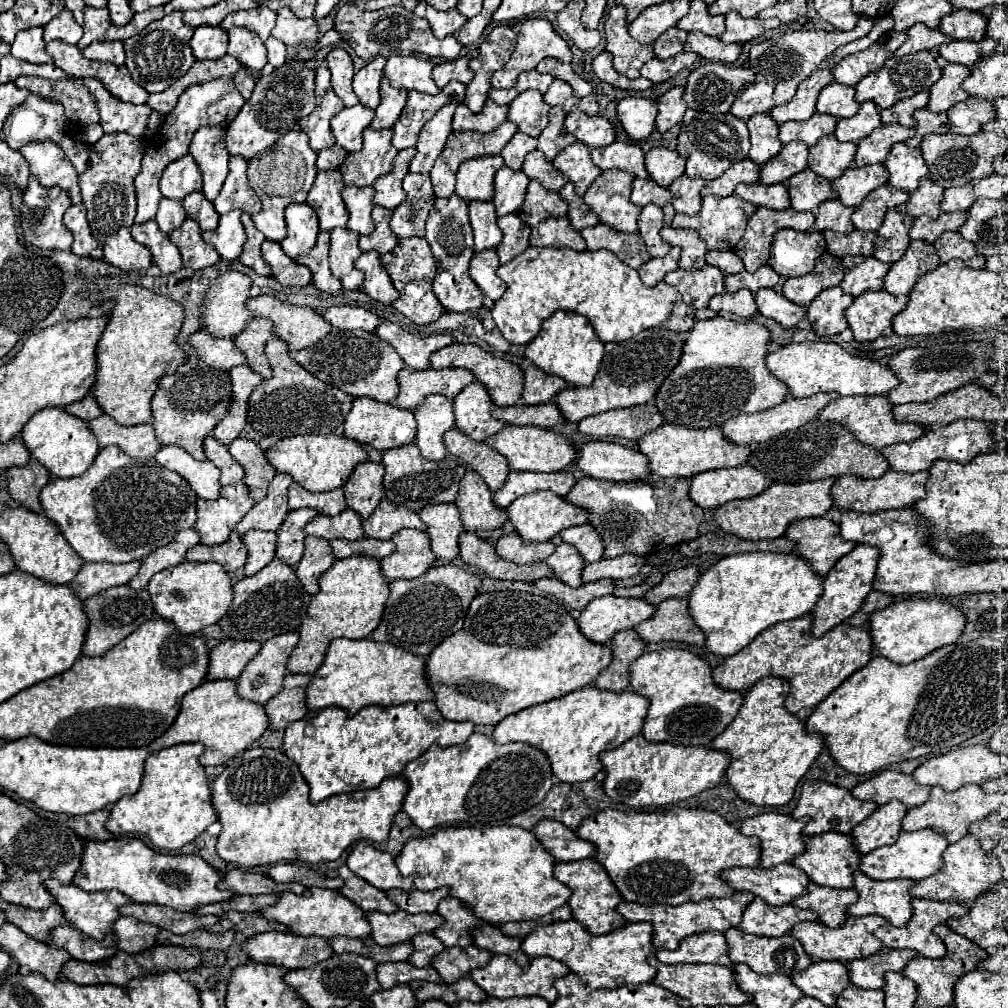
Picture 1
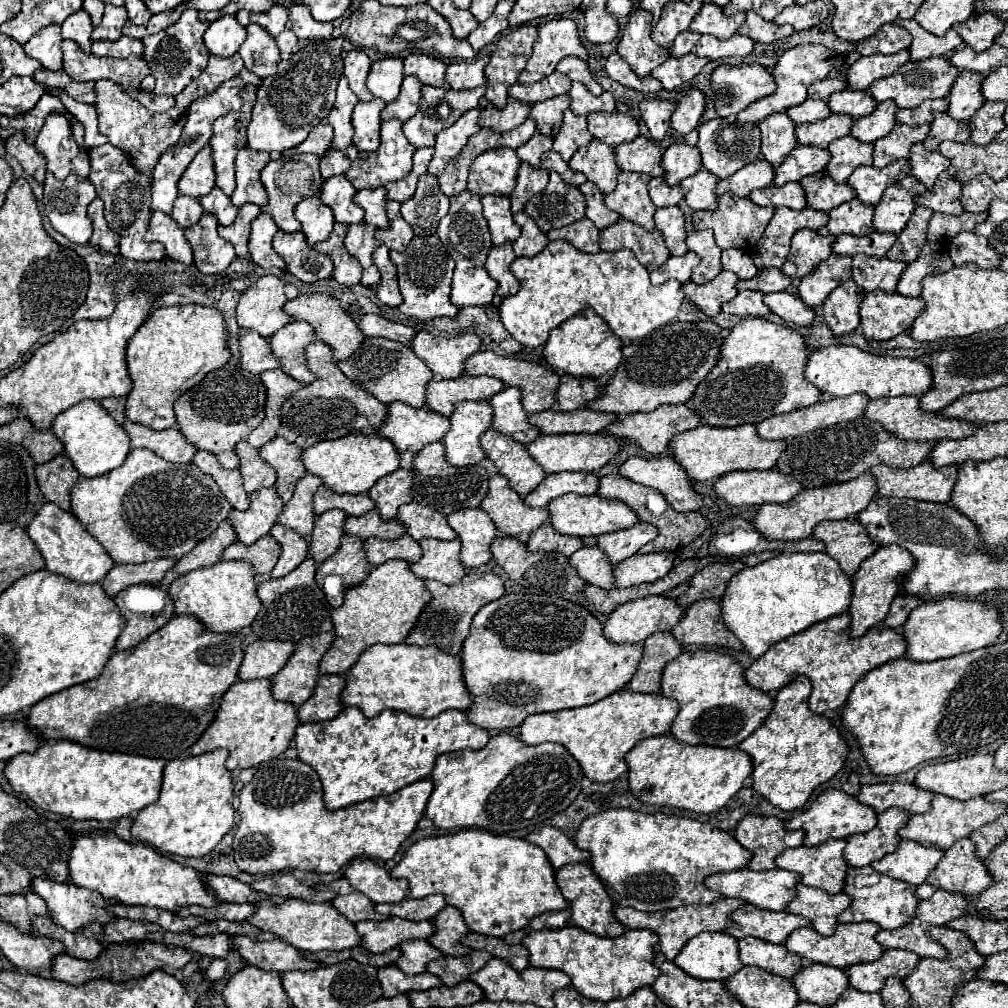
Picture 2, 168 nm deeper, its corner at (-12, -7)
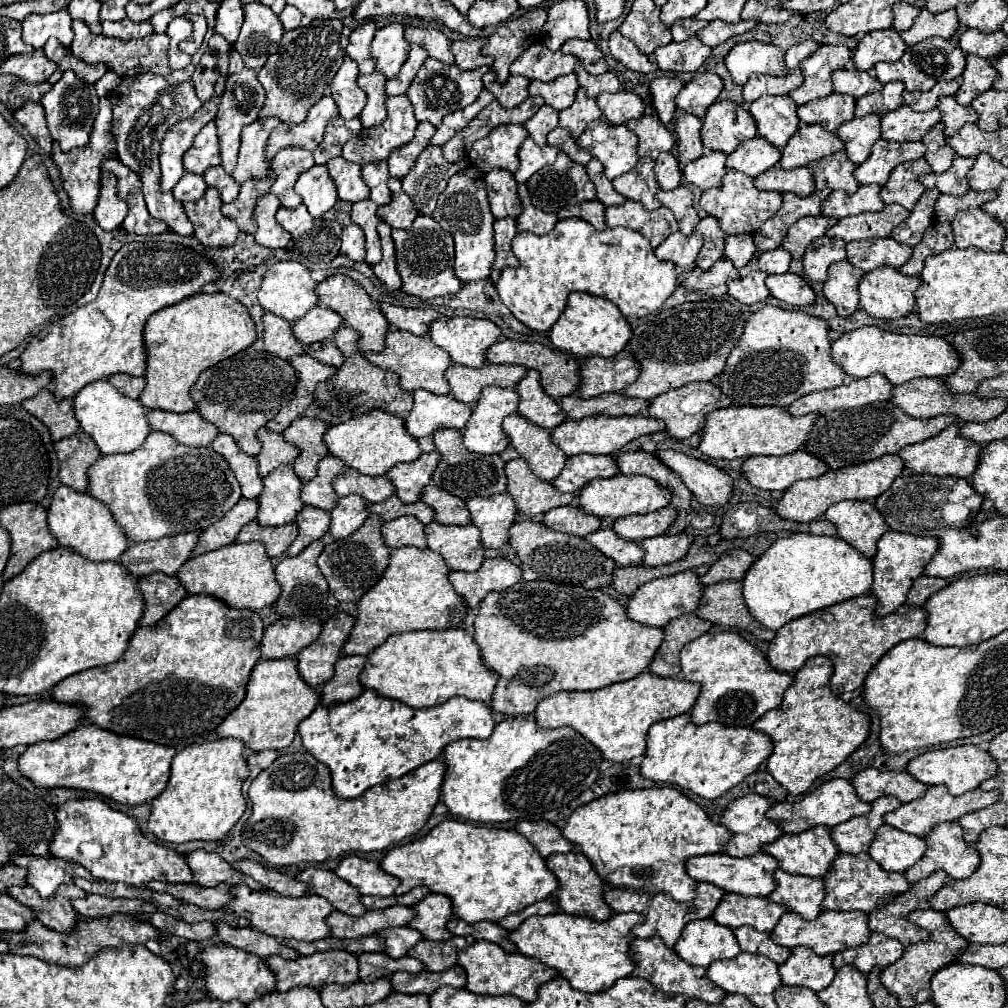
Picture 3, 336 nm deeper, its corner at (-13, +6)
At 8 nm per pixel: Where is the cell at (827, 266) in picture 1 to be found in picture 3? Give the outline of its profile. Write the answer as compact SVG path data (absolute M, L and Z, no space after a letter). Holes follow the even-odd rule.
M821 237L817 241L811 241L803 255L805 275L809 275L809 279L813 281L825 281L829 265L843 261L843 259L845 259L845 241L843 239Z

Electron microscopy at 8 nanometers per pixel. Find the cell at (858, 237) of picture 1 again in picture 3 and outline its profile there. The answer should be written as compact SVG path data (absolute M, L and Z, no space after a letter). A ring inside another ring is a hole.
M885 205L875 213L861 213L839 219L837 225L827 229L825 235L839 237L843 241L859 241L869 237L889 237L891 231L909 217L909 211L901 205Z

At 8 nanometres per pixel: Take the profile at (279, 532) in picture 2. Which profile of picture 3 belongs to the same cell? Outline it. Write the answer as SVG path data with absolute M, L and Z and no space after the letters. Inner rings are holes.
M307 505L299 515L297 515L297 521L299 525L299 535L297 539L291 543L291 547L287 549L287 555L293 557L293 555L299 555L309 543L321 539L327 531L329 531L329 523L331 523L331 515L323 509L317 509L317 507L311 507Z

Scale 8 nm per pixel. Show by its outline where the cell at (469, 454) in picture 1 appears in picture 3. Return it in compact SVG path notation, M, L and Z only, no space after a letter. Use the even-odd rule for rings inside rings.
M519 413L505 417L503 429L511 439L511 445L531 465L539 479L553 481L565 467L567 455L551 441L551 433L521 417Z

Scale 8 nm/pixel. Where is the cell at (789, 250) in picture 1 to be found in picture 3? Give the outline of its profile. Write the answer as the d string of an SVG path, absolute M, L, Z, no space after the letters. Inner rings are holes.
M817 215L817 217L803 217L799 219L793 227L789 227L787 231L787 237L783 239L783 247L791 253L791 257L795 259L801 259L807 245L819 237L825 235L825 231L829 227L833 227L837 223L835 217L823 217L823 215Z

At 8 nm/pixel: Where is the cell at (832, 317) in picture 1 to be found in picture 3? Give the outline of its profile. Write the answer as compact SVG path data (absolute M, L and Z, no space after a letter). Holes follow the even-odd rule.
M837 261L829 267L829 279L823 285L823 293L829 303L835 305L841 317L849 317L859 307L859 279L863 271L849 261Z

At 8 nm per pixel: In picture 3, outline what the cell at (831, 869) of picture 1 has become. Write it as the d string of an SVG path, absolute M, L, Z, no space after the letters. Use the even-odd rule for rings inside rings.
M813 827L799 835L783 833L781 839L761 849L775 857L779 867L787 873L809 877L823 877L825 871L829 871L829 863L833 863L833 857L839 853L827 827Z

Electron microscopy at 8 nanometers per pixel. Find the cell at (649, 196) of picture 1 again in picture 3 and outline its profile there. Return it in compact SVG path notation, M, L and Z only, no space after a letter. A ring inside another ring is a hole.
M661 153L657 157L655 175L657 175L657 181L659 181L661 189L665 189L665 191L675 189L675 187L679 187L683 183L683 175L681 175L681 169L679 169L679 161L675 159L673 153Z

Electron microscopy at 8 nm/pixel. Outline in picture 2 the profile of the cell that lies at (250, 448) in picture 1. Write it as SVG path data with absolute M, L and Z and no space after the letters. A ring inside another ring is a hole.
M274 438L258 450L260 458L276 470L276 490L280 492L282 502L288 502L294 492L296 480L300 480L306 470L300 462L300 448L292 446L284 438Z

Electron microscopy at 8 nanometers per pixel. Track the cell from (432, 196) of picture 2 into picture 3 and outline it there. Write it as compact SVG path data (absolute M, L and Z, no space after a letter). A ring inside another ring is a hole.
M437 145L425 147L419 153L417 163L403 179L403 191L411 197L417 211L431 215L437 203L437 197L445 191L447 181L461 169L467 167L467 157L457 163L449 163L443 157L443 149Z

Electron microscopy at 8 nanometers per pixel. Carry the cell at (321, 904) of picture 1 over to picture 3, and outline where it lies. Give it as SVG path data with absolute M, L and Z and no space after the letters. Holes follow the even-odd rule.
M235 885L233 889L233 901L225 905L225 909L231 909L235 915L245 917L251 921L249 927L273 935L277 939L297 939L297 941L319 941L329 937L329 927L325 925L325 917L333 911L333 905L317 895L303 895L303 897L283 897L271 891L253 891L247 885Z

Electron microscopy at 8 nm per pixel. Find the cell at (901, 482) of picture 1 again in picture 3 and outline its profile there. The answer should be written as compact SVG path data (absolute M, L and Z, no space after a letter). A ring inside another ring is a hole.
M963 421L957 425L949 425L947 429L943 429L941 435L937 437L929 437L921 443L915 443L915 445L907 445L899 451L899 457L905 461L905 467L915 471L915 473L929 473L929 475L953 475L953 477L963 477L963 479L969 479L975 469L977 469L977 463L979 463L979 455L983 451L983 445L975 443L975 441L969 441L965 437L959 435L959 429L961 429Z

